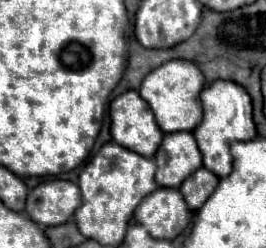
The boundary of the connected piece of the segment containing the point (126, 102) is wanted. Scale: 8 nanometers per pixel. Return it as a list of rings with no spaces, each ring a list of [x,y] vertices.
[[[125,91],[115,97],[109,105],[109,115],[115,143],[149,159],[155,155],[163,131],[157,127],[153,111],[137,91]]]

